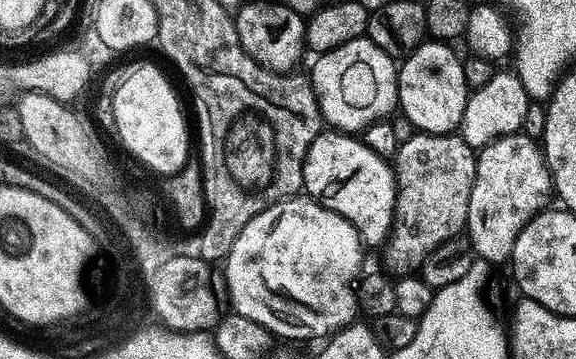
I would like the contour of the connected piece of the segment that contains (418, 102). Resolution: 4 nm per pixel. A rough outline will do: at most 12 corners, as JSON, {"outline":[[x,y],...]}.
{"outline":[[446,41],[401,60],[398,106],[419,132],[462,125],[463,60]]}

